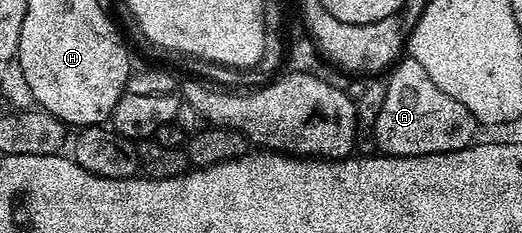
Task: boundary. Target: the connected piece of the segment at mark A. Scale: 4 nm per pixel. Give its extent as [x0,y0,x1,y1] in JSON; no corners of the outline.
[372,58,478,156]

